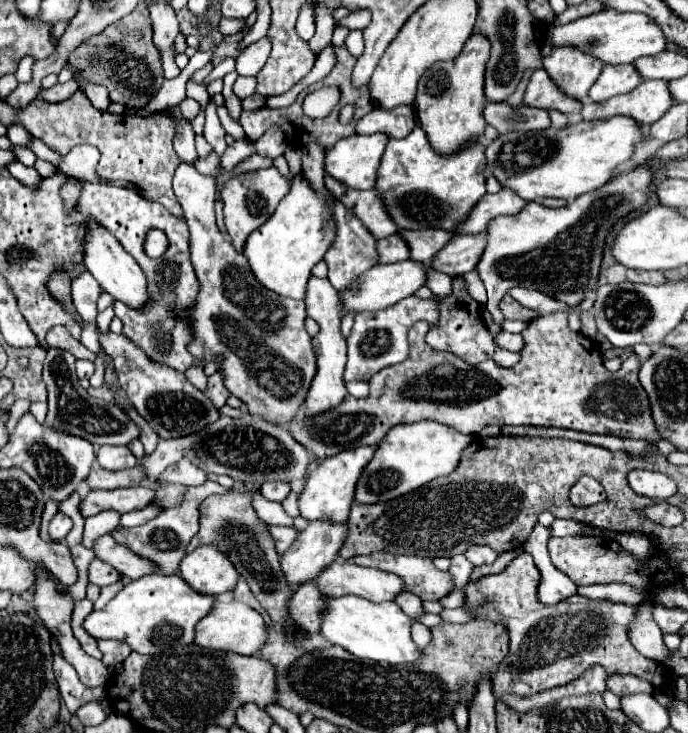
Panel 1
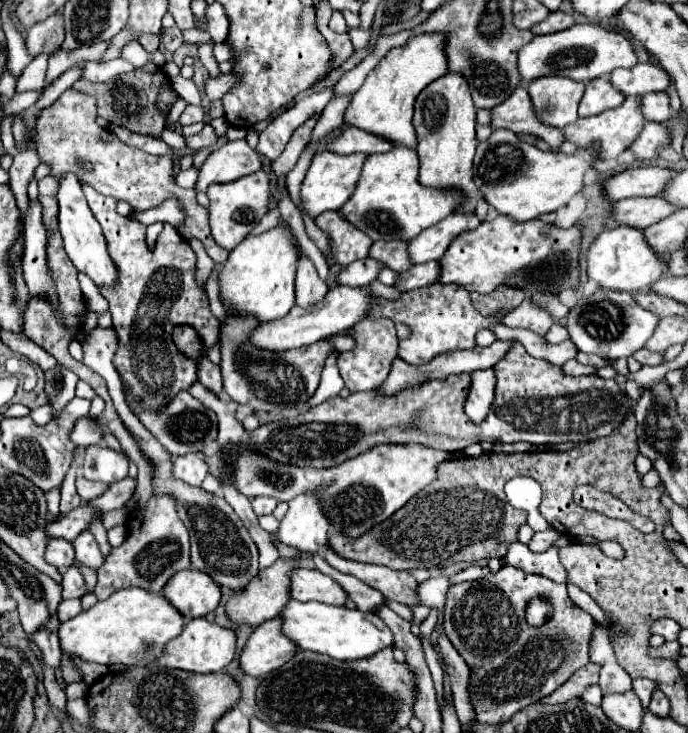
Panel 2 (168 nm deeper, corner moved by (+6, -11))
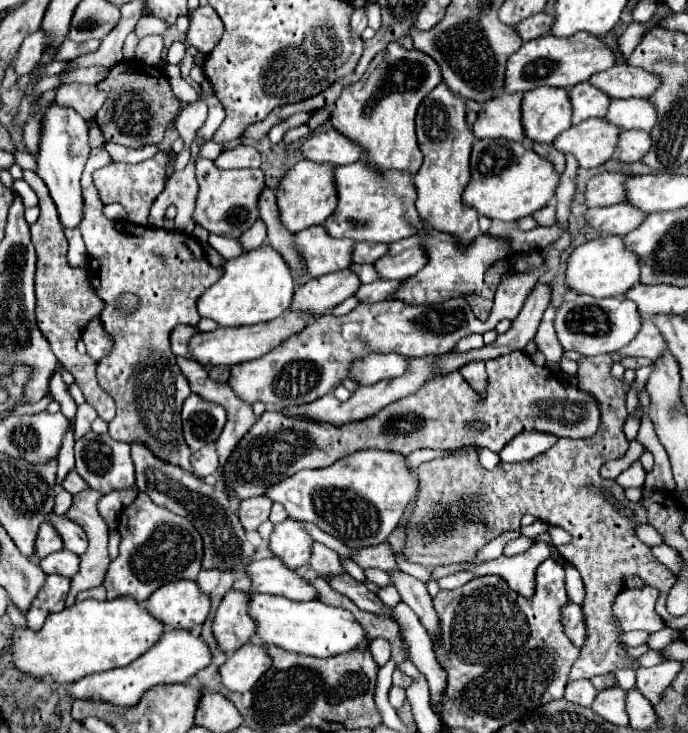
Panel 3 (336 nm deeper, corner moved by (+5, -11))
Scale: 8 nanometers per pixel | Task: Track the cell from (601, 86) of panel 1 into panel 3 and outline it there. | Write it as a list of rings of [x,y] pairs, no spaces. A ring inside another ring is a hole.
[[[588,81],[570,87],[568,97],[572,103],[572,125],[592,117],[604,117],[606,107],[610,105],[610,99],[606,99],[606,95],[602,95],[596,87],[590,87]]]

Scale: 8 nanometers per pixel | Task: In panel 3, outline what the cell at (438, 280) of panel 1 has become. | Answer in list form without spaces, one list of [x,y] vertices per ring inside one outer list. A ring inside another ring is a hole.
[[[352,263],[350,269],[358,275],[358,279],[362,283],[372,283],[378,279],[378,275],[374,275],[374,267],[372,265],[358,265],[358,263]]]

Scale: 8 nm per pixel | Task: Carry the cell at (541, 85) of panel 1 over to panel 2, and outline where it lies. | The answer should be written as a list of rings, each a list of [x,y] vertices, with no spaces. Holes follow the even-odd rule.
[[[519,85],[517,91],[513,91],[513,95],[505,103],[493,107],[491,117],[493,117],[491,121],[493,127],[503,127],[517,135],[529,133],[529,135],[541,137],[551,145],[553,151],[559,151],[559,143],[563,141],[561,129],[549,127],[537,119],[531,97],[523,85]]]

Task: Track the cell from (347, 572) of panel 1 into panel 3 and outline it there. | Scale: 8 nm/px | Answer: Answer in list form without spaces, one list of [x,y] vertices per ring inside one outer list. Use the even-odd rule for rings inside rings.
[[[274,557],[248,563],[246,575],[250,577],[252,591],[256,593],[282,595],[292,601],[316,599],[314,587],[310,587],[308,581],[302,579],[298,573],[290,571],[288,567],[282,567],[282,563],[278,563],[278,559]]]

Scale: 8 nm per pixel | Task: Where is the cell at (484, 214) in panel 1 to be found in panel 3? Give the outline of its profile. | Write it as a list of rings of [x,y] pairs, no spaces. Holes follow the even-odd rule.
[[[412,235],[408,239],[390,243],[388,253],[374,261],[374,269],[380,275],[380,279],[404,281],[416,275],[422,269],[422,263],[426,263],[426,255],[418,251],[418,239],[414,239]]]

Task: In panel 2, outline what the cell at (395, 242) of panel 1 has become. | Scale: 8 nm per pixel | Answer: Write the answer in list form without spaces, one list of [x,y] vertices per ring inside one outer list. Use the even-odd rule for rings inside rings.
[[[371,257],[359,259],[357,263],[351,263],[345,267],[345,271],[339,275],[339,285],[349,285],[349,287],[369,285],[377,279],[377,275],[383,267],[385,265],[377,259],[371,259]]]

